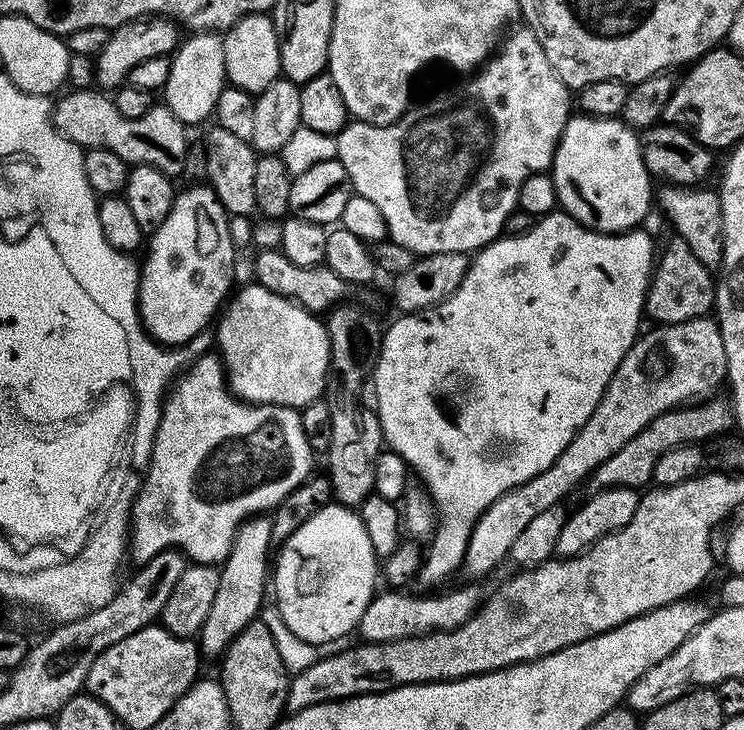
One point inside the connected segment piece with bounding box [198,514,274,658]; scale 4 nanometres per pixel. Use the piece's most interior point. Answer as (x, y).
(245, 572)

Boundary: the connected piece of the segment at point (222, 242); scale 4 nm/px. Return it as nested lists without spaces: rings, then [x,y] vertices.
[[[188,186],[185,189],[177,195],[170,214],[166,214],[166,222],[162,222],[147,241],[148,257],[144,264],[142,260],[136,299],[140,304],[140,322],[144,331],[165,346],[187,345],[189,340],[205,331],[208,323],[211,325],[217,319],[222,305],[233,291],[232,275],[236,272],[236,248],[232,245],[232,232],[228,229],[230,217],[222,202],[218,202],[211,186]]]

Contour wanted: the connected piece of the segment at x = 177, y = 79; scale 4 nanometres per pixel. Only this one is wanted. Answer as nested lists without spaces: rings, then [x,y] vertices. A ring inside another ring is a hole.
[[[198,32],[189,35],[170,59],[170,78],[162,89],[163,103],[184,125],[200,124],[215,113],[218,94],[226,87],[224,41],[216,32]]]

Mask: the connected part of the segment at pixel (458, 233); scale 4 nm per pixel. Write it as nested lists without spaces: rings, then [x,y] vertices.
[[[520,26],[520,29],[512,37],[510,36],[499,45],[498,54],[493,55],[475,75],[465,79],[461,83],[465,83],[461,88],[456,88],[453,92],[448,92],[445,96],[430,101],[429,104],[417,103],[409,108],[403,116],[398,117],[393,124],[350,122],[336,133],[336,159],[342,162],[342,166],[346,166],[346,174],[350,174],[353,193],[362,198],[370,198],[370,202],[374,202],[374,206],[378,206],[378,210],[382,210],[382,218],[388,227],[387,239],[398,242],[398,246],[406,246],[406,250],[420,256],[429,256],[439,252],[472,254],[485,248],[503,233],[504,223],[510,213],[517,211],[518,194],[522,190],[522,182],[526,182],[526,178],[530,178],[534,174],[548,172],[551,169],[560,135],[568,125],[570,113],[573,111],[571,108],[574,108],[574,100],[573,97],[572,100],[568,97],[571,96],[570,89],[558,78],[554,66],[550,66],[550,58],[546,58],[546,50],[542,50],[542,46],[538,42],[538,38],[532,34],[531,28]]]

